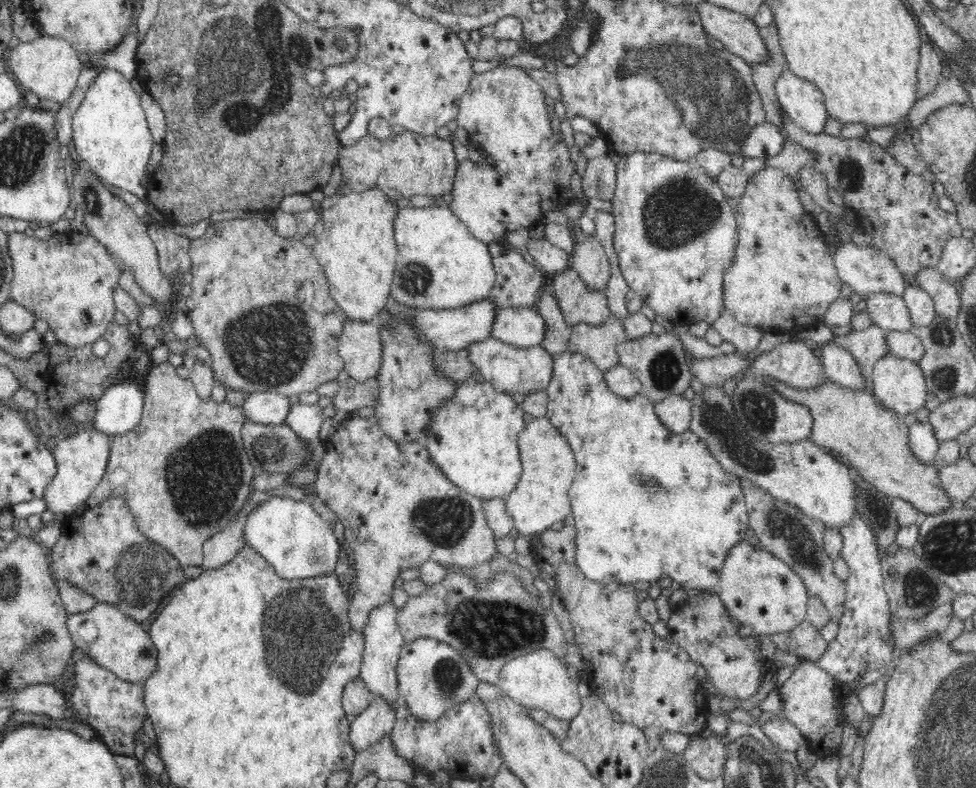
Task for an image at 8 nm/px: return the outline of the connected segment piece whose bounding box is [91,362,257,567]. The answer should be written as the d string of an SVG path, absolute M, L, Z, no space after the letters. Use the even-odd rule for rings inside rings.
M160 363L155 365L149 370L145 380L145 392L144 392L144 407L142 419L139 424L136 425L132 431L128 434L116 434L115 437L110 438L110 456L108 456L108 465L106 473L100 481L100 484L96 486L92 494L92 502L102 501L112 497L122 497L124 502L128 505L131 513L135 516L135 521L140 529L152 542L158 542L160 546L164 546L166 550L170 551L178 562L182 566L201 566L203 562L203 545L207 542L214 534L224 530L224 527L228 522L232 522L237 518L238 512L250 496L250 486L252 486L252 480L257 473L252 467L252 464L248 460L246 455L246 449L244 449L244 442L241 439L242 425L245 424L245 415L243 414L242 407L232 406L230 402L216 402L212 398L202 400L198 397L196 389L194 389L194 383L187 378L182 380L177 373L177 369L171 364Z

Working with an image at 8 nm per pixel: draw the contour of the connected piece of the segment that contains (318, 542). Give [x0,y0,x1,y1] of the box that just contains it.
[244,497,340,579]

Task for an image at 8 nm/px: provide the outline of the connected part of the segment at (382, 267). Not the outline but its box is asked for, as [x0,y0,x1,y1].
[312,189,399,321]

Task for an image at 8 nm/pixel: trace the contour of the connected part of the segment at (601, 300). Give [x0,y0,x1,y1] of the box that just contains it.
[547,268,611,325]

